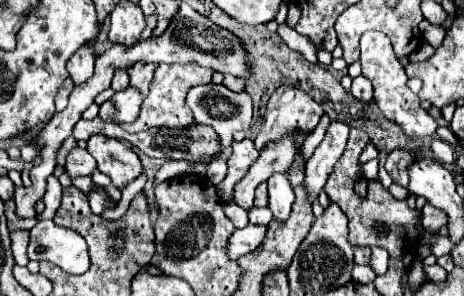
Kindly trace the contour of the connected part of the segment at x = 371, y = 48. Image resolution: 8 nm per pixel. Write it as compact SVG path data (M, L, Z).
M365 32L361 36L361 66L363 66L363 76L367 76L373 82L375 104L389 120L401 124L409 138L431 136L437 130L437 122L429 116L427 110L421 108L419 96L407 88L405 68L399 64L389 38L385 38L381 32Z

